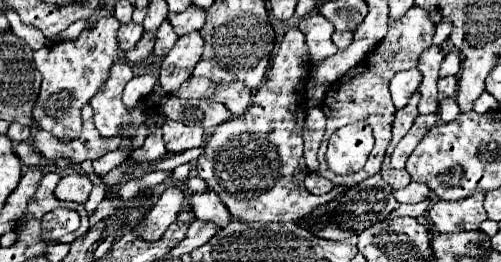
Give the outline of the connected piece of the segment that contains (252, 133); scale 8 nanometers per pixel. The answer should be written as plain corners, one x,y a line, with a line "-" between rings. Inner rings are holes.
292,27
280,47
278,53
272,61
272,69
262,83
262,87
256,91
252,105
248,111
240,117
234,117
220,127
216,127
210,137
204,143
204,153
198,157
198,177
202,177
210,189
214,189
222,203
228,207
228,211
238,219
238,221
258,221
258,223
272,223
272,221
298,221
312,213
318,206
335,200
338,195
342,195
348,187
336,185
330,193
316,197
306,191
304,185
296,187
292,183
292,171
296,171
296,163
300,163
300,153
302,153
302,125
306,119
306,85
310,79
310,53
306,47
304,33
296,27

